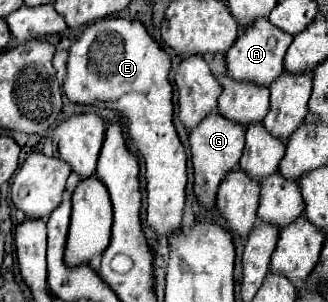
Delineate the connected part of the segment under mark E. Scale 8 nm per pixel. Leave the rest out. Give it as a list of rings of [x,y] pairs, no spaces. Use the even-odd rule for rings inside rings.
[[[101,18],[91,24],[87,24],[79,38],[69,48],[69,60],[65,68],[65,82],[63,90],[69,96],[69,100],[77,102],[91,102],[107,108],[117,108],[119,118],[127,124],[129,136],[137,150],[143,154],[147,172],[147,222],[159,234],[159,240],[167,242],[169,236],[181,226],[183,220],[183,206],[185,206],[185,184],[187,184],[187,156],[185,148],[179,142],[179,136],[173,126],[173,86],[169,82],[169,70],[171,70],[171,58],[161,48],[159,42],[153,40],[153,36],[145,30],[145,26],[139,20],[129,18]]]

